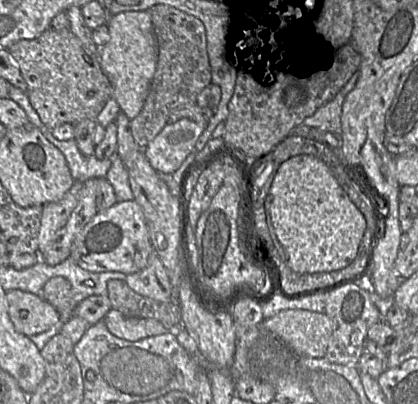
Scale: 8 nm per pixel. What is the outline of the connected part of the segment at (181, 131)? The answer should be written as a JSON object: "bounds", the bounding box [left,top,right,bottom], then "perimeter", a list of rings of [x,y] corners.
{"bounds":[144,119,206,174],"perimeter":[[[190,119],[167,124],[144,148],[144,154],[153,169],[164,174],[176,172],[193,152],[206,126]]]}

